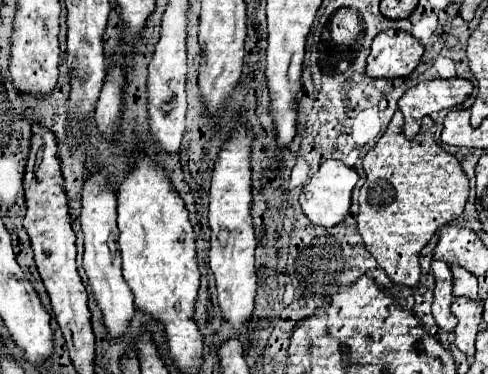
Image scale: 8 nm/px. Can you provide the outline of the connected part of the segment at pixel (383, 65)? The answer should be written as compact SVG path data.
M388 29L374 37L366 73L370 77L406 77L420 63L424 49L408 31Z

